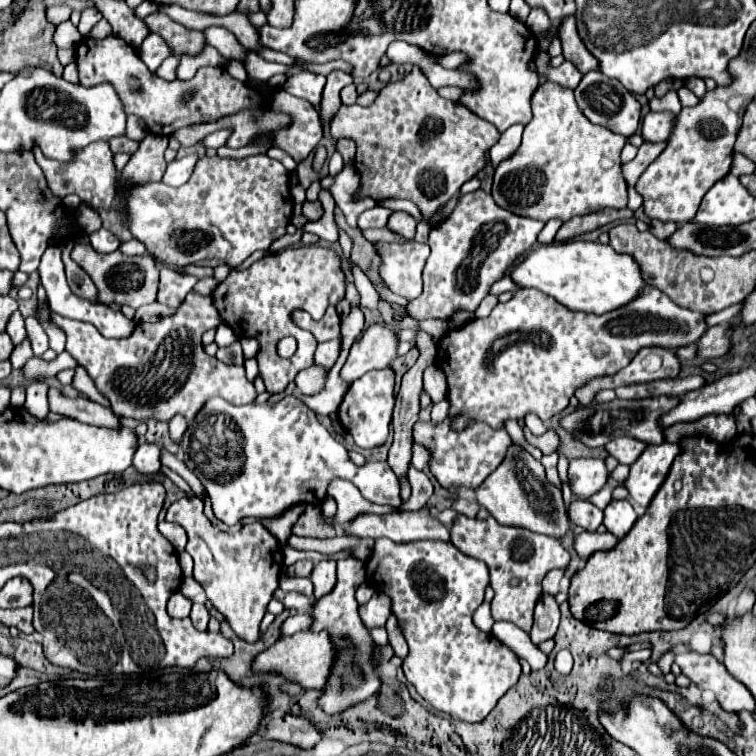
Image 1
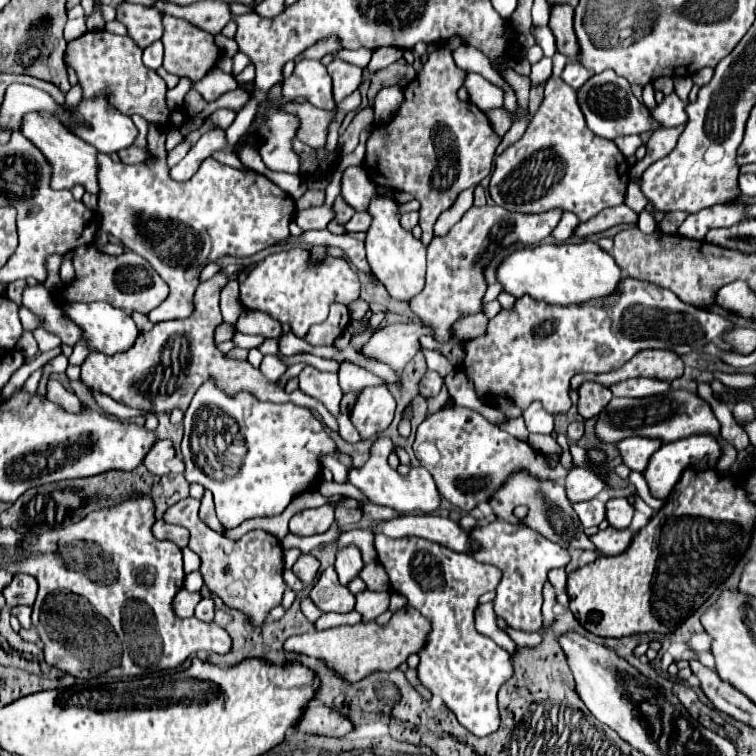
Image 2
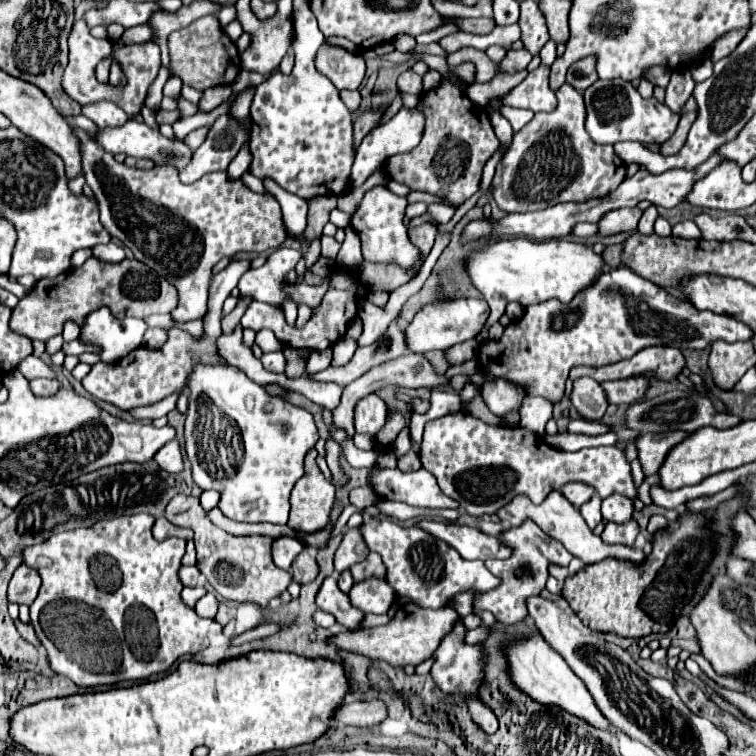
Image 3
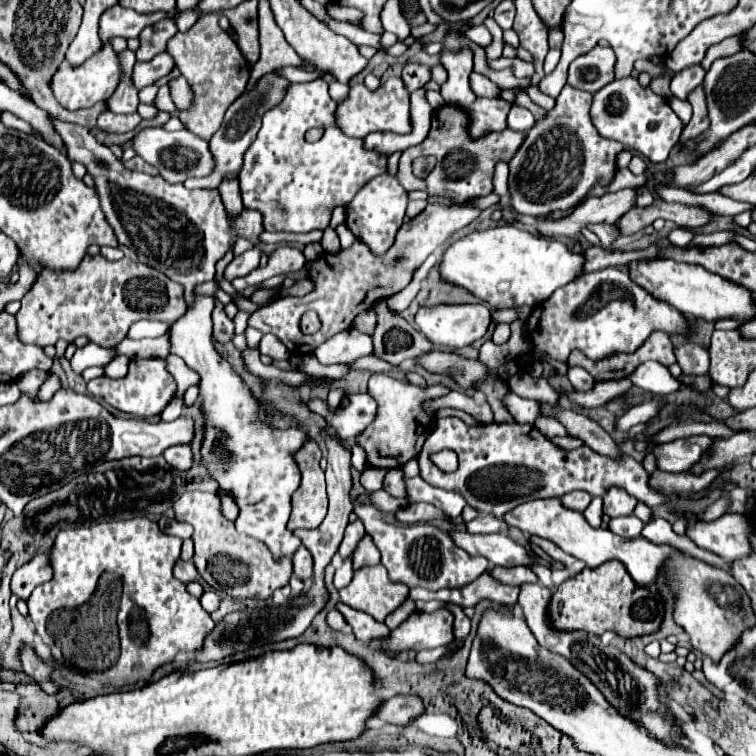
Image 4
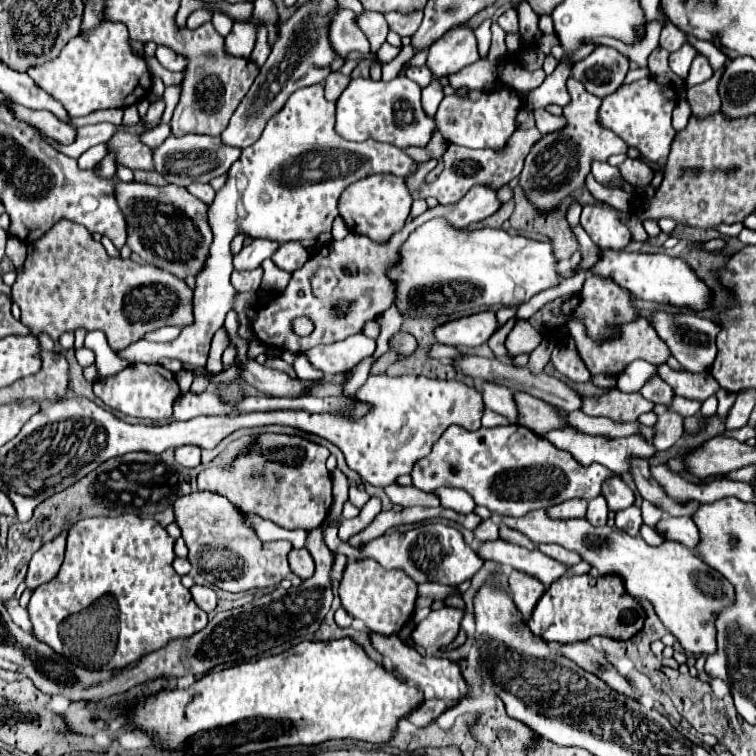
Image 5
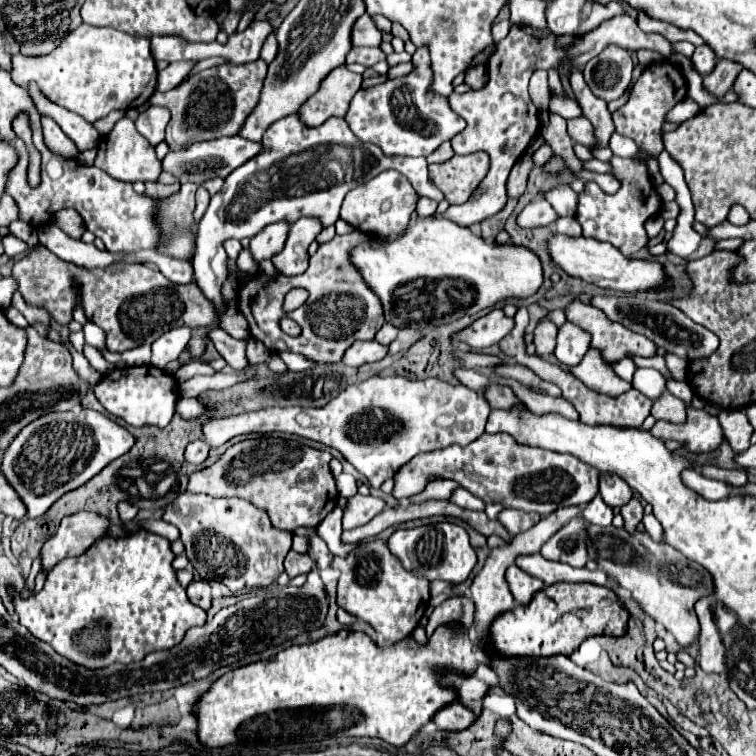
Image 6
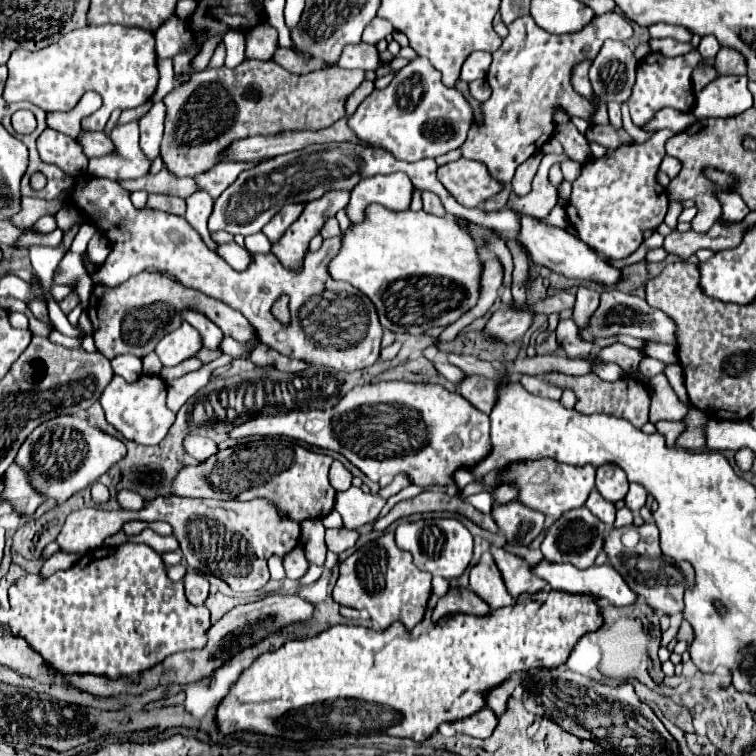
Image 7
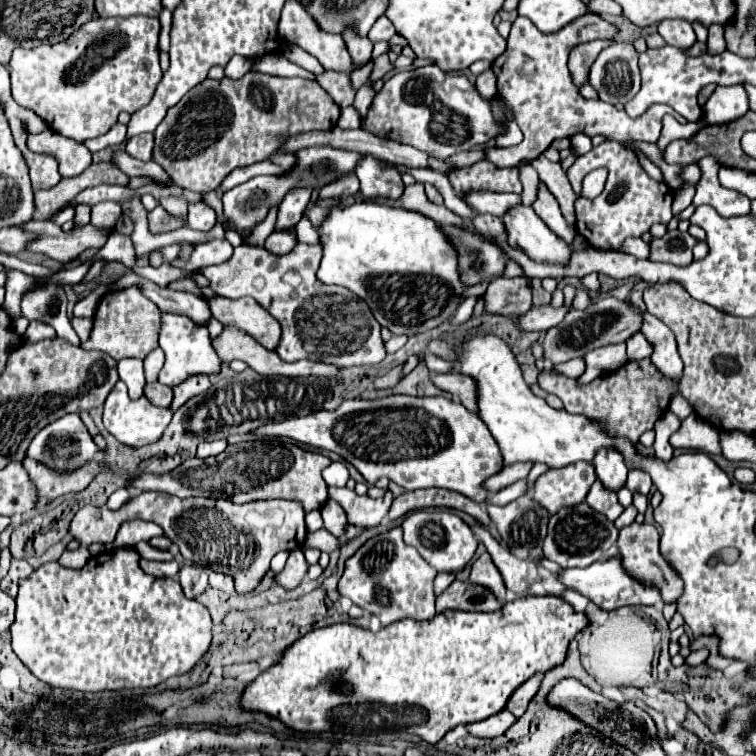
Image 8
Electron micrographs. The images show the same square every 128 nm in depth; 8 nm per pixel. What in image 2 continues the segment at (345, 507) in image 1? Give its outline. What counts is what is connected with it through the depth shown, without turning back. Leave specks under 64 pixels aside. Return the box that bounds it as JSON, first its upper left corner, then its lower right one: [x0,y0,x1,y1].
[324,456,348,484]

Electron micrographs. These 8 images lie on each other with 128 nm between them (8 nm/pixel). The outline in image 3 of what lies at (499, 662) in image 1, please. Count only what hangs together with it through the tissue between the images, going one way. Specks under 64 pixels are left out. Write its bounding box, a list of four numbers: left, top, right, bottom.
[362,512,500,734]

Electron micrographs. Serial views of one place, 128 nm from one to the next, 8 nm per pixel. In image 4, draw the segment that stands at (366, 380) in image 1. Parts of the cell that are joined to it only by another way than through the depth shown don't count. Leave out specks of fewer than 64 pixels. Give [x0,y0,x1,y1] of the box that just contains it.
[308,392,378,440]

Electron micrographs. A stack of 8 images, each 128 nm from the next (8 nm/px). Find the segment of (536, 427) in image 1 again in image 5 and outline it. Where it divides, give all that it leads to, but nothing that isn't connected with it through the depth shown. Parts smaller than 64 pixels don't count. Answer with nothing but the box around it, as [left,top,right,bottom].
[482,382,518,424]

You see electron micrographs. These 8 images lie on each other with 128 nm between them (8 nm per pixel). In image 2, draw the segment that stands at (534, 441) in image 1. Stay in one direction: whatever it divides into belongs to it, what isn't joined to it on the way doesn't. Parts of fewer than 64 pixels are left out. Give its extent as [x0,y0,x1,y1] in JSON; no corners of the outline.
[502,418,528,440]

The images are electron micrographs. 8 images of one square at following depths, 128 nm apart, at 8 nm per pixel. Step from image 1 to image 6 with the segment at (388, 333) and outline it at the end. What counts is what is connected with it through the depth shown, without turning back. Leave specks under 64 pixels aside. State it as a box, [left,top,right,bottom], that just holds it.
[452,308,514,348]

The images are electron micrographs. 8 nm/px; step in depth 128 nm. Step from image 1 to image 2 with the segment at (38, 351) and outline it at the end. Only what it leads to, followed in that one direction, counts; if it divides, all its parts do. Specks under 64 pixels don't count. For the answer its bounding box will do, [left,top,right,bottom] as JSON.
[32,328,60,352]

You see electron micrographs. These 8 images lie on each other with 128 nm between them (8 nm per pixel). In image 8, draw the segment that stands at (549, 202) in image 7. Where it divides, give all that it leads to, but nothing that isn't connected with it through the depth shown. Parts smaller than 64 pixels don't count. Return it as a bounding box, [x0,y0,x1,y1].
[466,182,574,244]

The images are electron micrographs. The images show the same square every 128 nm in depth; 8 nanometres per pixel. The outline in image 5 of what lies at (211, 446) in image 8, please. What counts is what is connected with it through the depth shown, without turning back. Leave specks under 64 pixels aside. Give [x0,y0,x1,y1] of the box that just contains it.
[174,446,200,468]

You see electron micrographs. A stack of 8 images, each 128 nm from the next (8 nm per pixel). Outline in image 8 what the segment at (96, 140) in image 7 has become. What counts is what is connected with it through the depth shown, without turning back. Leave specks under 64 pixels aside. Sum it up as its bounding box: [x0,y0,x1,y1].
[112,150,170,182]

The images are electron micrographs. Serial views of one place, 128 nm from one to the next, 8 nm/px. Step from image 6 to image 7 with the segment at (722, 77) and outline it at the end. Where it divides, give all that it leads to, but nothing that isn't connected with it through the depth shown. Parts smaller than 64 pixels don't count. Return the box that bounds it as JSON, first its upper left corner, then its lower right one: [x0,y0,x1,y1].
[714,50,746,76]

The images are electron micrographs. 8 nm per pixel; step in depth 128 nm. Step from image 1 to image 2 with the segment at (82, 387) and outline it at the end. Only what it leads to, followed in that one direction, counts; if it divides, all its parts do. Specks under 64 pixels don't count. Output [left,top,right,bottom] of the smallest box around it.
[90,388,144,420]

